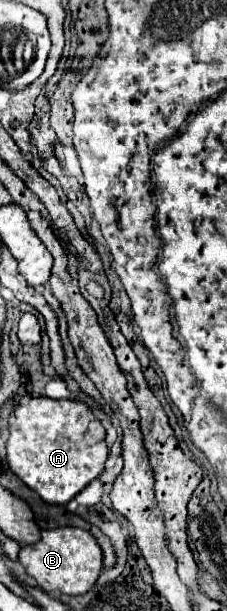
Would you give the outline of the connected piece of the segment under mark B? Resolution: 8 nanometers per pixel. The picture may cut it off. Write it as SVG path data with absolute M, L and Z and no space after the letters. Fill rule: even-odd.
M57 527L51 531L41 531L41 541L25 545L19 553L19 561L25 567L27 575L33 577L43 591L85 595L99 577L103 565L103 553L97 539L89 531L77 527Z

